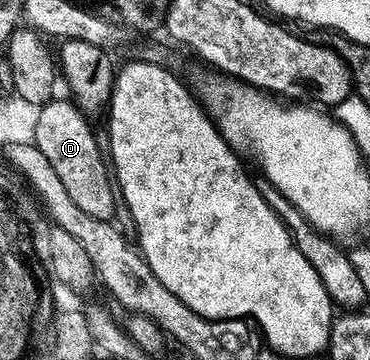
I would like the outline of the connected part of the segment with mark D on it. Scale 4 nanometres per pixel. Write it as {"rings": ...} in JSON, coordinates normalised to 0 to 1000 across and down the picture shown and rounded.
{"rings":[[[141,272],[138,283],[111,297],[92,403],[100,414],[111,414],[111,425],[122,425],[132,458],[143,458],[154,494],[170,506],[186,533],[189,553],[230,592],[262,603],[262,614],[297,619],[311,606],[311,556],[295,525],[295,500],[284,461],[273,450],[273,425],[265,422],[259,367],[246,367],[235,347],[238,328],[200,283],[159,272]]]}

